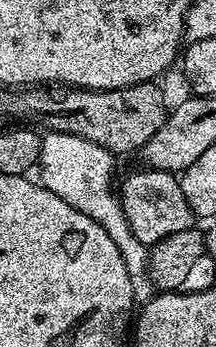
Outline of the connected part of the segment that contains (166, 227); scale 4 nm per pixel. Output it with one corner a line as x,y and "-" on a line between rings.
145,166
139,168
139,172
132,173
123,182
120,191
124,218
128,218
132,234
136,234
142,244
153,246
168,238
168,234
180,234
180,230
195,227
196,217
184,198
181,179
172,172
161,172

